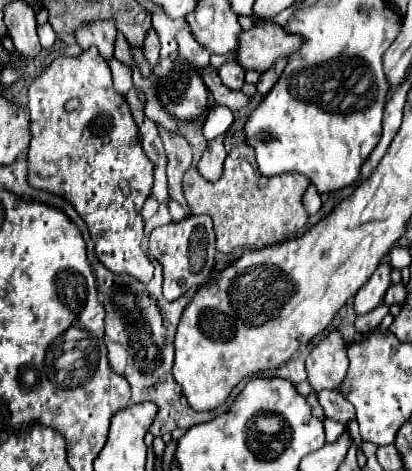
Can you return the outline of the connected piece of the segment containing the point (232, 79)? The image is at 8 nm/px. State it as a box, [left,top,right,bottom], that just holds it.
[219,61,245,89]

